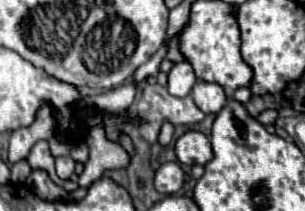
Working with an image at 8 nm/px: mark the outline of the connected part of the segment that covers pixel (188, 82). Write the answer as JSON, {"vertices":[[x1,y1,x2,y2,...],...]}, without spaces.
{"vertices":[[178,62,172,66,168,74,168,92,178,98,186,98,192,86,198,82,192,66,188,62]]}

